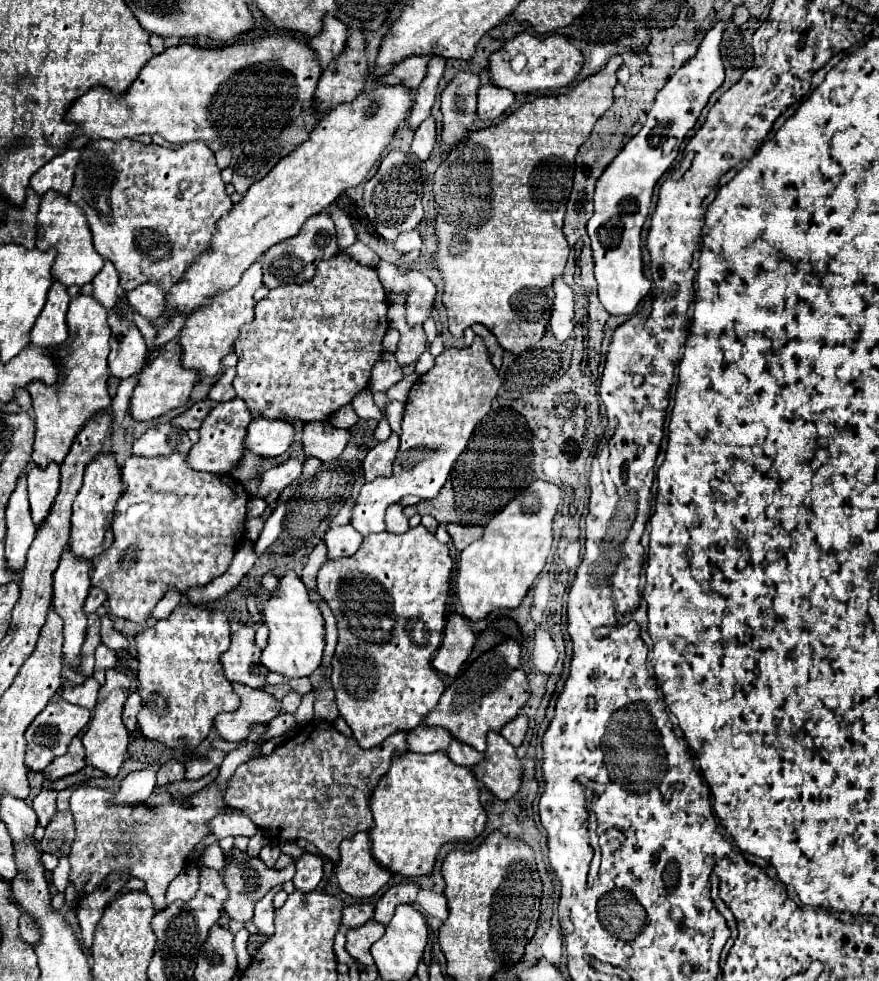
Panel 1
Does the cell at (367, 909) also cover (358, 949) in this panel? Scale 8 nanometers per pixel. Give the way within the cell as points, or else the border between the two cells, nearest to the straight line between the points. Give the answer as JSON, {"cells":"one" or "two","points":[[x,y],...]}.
{"cells":"two","points":[[345,929],[356,929],[358,928],[358,926],[362,926],[362,924],[368,922],[368,920],[373,919]]}

